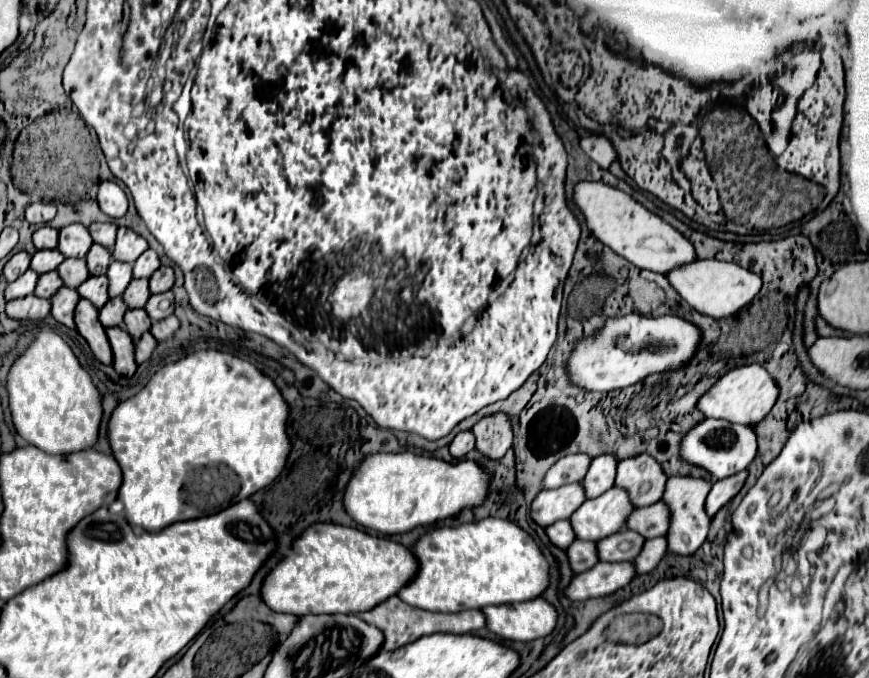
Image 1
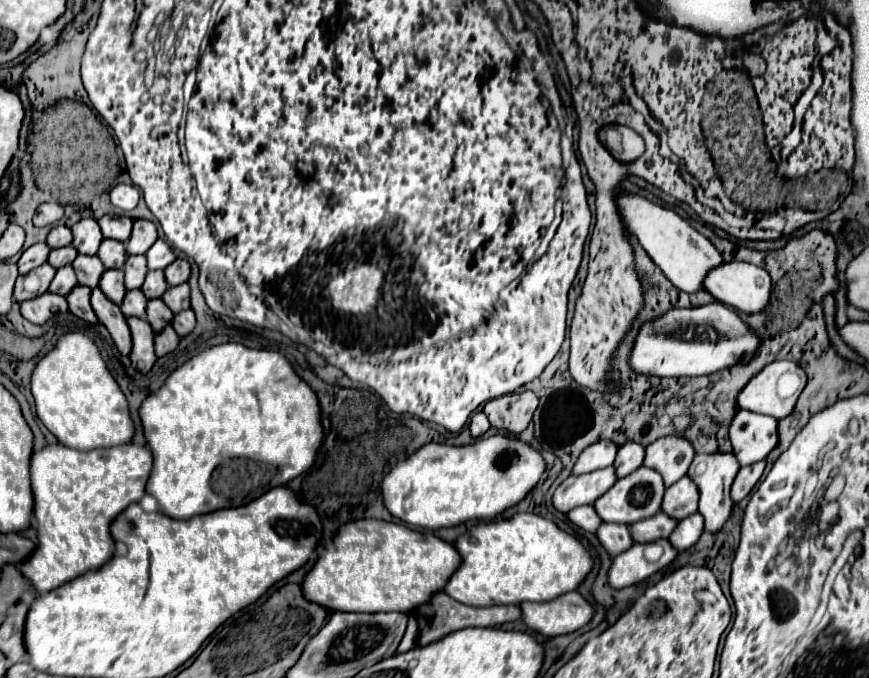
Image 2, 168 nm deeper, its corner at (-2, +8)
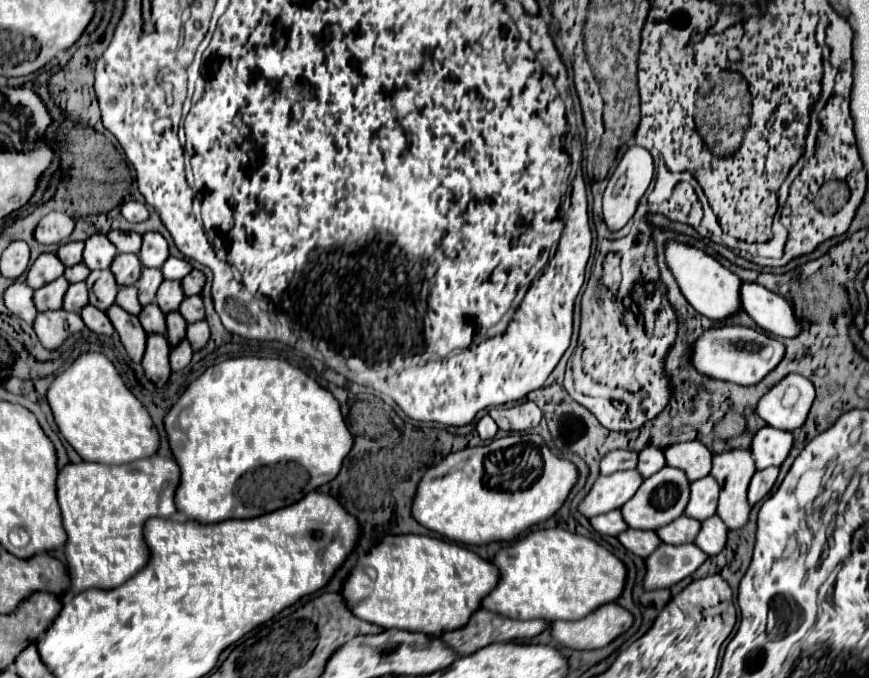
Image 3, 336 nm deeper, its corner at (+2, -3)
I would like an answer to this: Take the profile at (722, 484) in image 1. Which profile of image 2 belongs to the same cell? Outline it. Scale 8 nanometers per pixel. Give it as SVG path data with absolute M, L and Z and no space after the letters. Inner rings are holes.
M759 461L759 463L753 463L753 465L747 465L747 467L739 469L739 473L737 473L737 477L735 477L733 485L731 485L731 497L733 497L735 503L749 495L753 485L763 475L763 469L765 469L765 461Z

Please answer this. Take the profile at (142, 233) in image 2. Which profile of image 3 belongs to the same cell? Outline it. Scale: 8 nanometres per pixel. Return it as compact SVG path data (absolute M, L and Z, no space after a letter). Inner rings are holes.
M159 232L143 234L143 246L139 252L139 260L145 268L161 268L169 258L169 244Z

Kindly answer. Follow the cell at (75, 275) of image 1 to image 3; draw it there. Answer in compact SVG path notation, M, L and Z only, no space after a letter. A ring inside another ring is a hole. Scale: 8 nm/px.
M111 270L91 272L87 278L87 288L89 288L89 304L97 306L99 310L107 310L115 304L119 284L115 282Z

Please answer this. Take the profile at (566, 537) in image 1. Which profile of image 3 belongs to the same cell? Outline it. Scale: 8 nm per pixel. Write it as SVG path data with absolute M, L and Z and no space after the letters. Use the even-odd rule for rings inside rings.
M613 510L613 512L607 512L607 514L601 514L601 516L595 516L591 518L591 524L597 532L601 534L611 534L611 536L617 536L625 530L629 530L629 526L625 524L623 516L619 510Z

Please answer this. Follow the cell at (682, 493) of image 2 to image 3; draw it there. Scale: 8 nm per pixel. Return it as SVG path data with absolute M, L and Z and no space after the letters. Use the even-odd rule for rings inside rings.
M705 476L701 480L695 480L691 484L691 500L685 508L685 516L691 516L695 520L707 520L717 512L717 494L719 484L713 480L713 476Z

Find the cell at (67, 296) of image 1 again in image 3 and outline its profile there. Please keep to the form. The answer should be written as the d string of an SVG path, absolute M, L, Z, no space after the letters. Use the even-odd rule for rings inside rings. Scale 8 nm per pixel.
M85 306L83 312L81 312L81 318L83 318L85 326L87 326L89 330L97 332L97 334L107 334L107 336L109 336L109 334L115 332L115 328L113 328L109 316L107 316L103 310L99 310L99 308Z

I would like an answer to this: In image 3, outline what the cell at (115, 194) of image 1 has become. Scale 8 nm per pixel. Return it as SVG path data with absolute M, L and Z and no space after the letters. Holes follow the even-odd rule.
M125 202L121 206L121 214L129 220L129 222L145 222L149 218L149 208L141 202Z

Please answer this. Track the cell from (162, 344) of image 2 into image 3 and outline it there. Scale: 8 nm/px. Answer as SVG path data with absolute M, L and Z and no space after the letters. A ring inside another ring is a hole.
M183 340L177 348L171 350L171 370L177 372L177 370L183 370L193 358L193 348L187 340Z

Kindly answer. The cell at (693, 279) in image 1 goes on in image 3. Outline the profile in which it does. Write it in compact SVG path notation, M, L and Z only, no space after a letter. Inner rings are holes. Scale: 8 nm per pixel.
M745 282L741 286L743 310L765 330L779 338L795 338L801 334L801 322L793 306L783 296L763 288L761 284Z

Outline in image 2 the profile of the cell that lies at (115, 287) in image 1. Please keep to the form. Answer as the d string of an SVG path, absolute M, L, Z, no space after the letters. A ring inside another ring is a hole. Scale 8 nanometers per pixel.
M145 255L127 257L127 261L123 265L123 273L125 273L125 289L139 289L143 285L145 273L147 273Z

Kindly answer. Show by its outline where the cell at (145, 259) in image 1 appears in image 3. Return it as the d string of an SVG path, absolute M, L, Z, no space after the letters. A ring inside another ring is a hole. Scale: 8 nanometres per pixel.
M171 256L161 268L161 272L167 280L183 280L191 270L193 270L193 266L187 260L181 260L175 256Z

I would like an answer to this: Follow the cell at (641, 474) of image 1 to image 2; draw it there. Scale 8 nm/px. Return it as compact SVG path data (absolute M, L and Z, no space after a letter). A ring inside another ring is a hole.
M661 437L645 447L643 467L657 469L665 481L665 487L669 487L687 473L693 455L695 451L687 439Z

